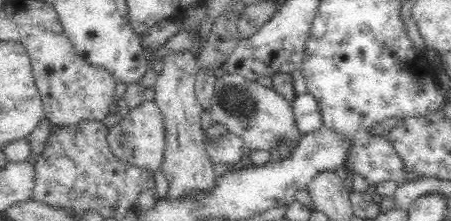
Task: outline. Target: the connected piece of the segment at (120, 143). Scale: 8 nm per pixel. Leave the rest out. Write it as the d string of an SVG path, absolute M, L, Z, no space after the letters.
M145 100L141 105L130 109L119 123L110 127L107 140L112 153L125 164L132 164L150 170L161 171L165 153L165 126L162 115L154 100Z

